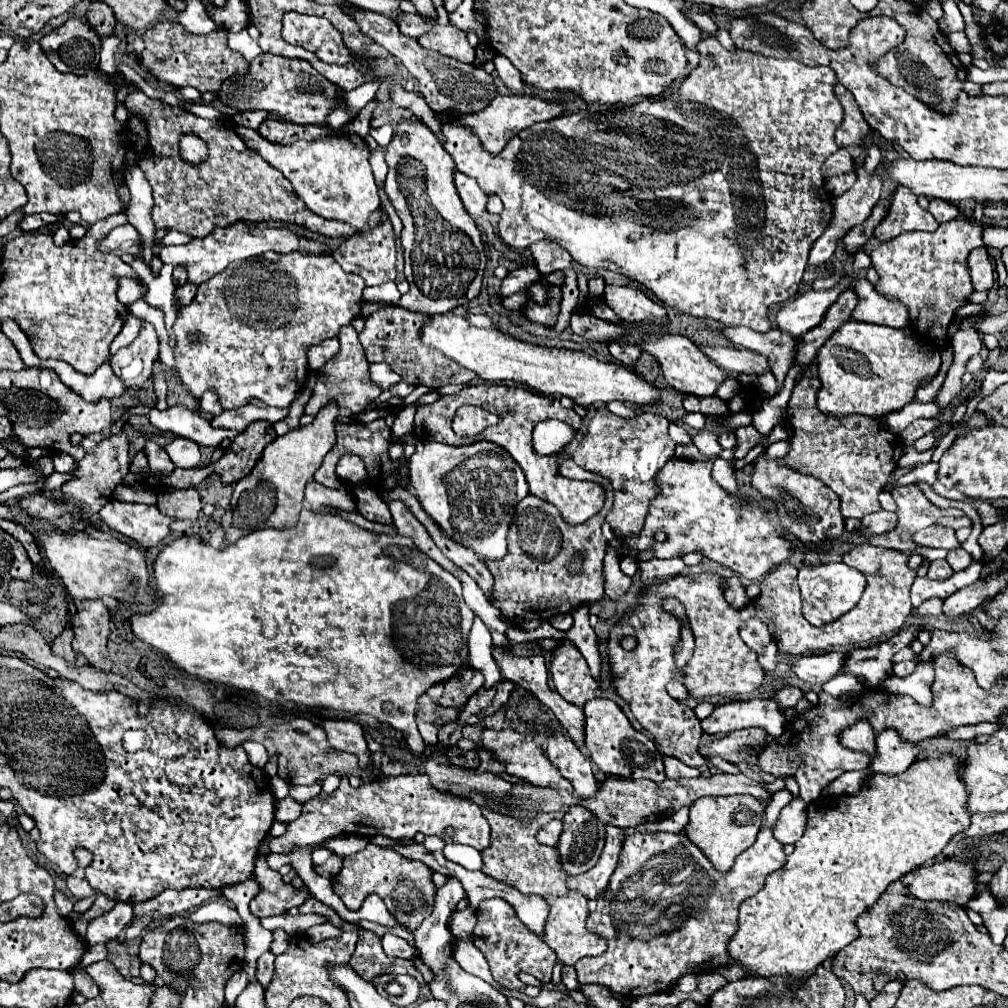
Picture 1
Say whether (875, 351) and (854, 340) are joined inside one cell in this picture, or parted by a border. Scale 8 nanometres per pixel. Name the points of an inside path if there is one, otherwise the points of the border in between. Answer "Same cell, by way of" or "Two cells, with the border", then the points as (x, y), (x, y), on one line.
Same cell, by way of (868, 338)

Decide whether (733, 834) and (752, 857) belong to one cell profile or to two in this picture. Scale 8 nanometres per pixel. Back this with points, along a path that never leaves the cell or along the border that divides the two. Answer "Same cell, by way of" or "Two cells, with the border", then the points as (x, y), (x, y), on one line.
Two cells, with the border (696, 846), (709, 859), (715, 870), (729, 873), (734, 866), (735, 858), (755, 843), (759, 830), (765, 826)

